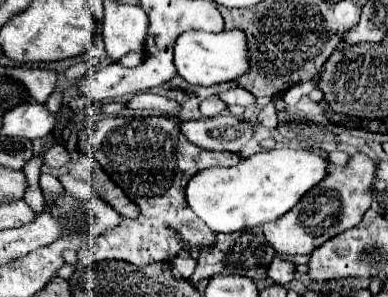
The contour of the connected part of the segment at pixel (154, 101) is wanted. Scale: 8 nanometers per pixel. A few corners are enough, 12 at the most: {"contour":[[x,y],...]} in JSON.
{"contour":[[153,93],[134,96],[128,109],[147,109],[179,116],[181,107]]}

